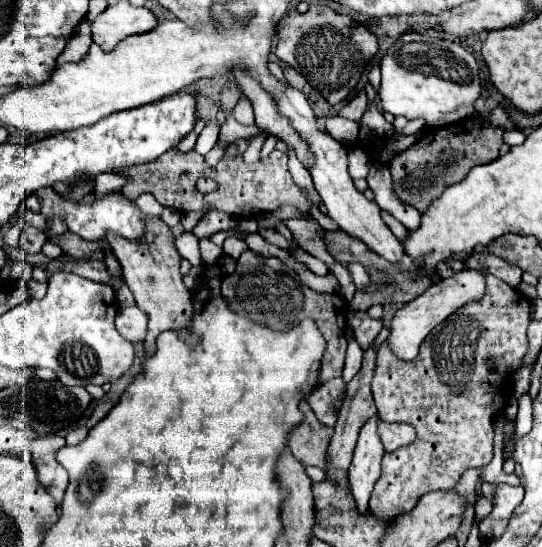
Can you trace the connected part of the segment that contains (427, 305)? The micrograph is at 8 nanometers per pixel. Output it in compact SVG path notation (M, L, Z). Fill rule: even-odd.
M462 269L460 273L442 279L440 283L432 285L430 289L426 289L420 297L416 297L414 301L406 303L404 309L400 309L394 319L392 319L392 327L390 327L390 349L394 351L394 355L398 355L404 361L412 361L418 355L418 347L422 343L422 339L442 321L446 321L454 311L458 311L460 307L464 307L470 301L478 301L482 299L482 295L486 293L486 269Z

